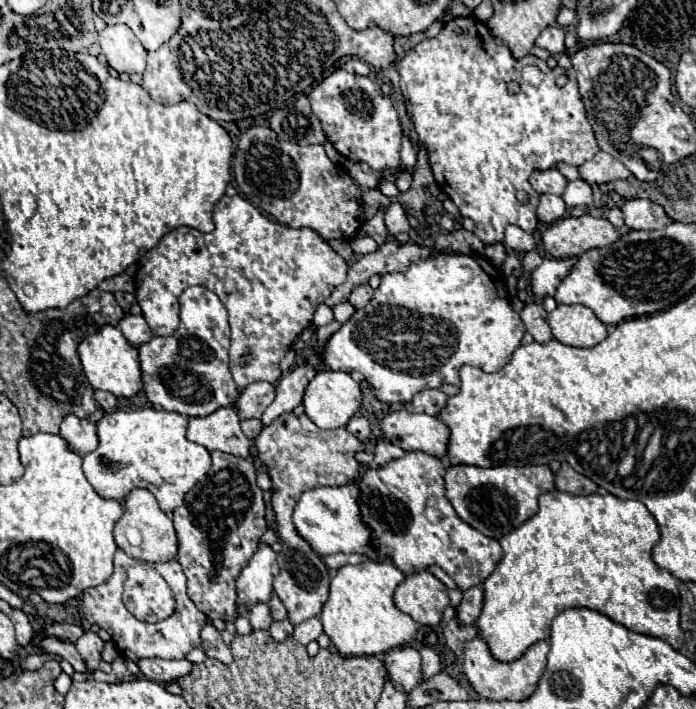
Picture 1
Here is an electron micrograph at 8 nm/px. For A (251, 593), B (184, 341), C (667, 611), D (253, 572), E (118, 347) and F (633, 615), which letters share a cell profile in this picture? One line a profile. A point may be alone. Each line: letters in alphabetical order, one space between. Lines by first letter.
A D
B
C F
E

